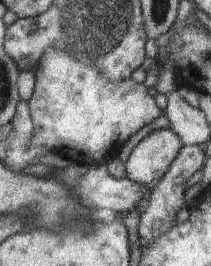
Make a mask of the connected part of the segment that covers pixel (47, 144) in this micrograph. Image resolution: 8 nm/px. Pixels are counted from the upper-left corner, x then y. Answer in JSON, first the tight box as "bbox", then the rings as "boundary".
{"bbox":[28,48,160,165],"boundary":[[[50,48],[36,64],[35,88],[28,106],[33,124],[30,146],[59,154],[70,150],[74,156],[80,154],[99,165],[108,156],[119,156],[134,134],[160,117],[160,110],[144,84],[108,80],[98,68],[86,66],[56,48]]]}

